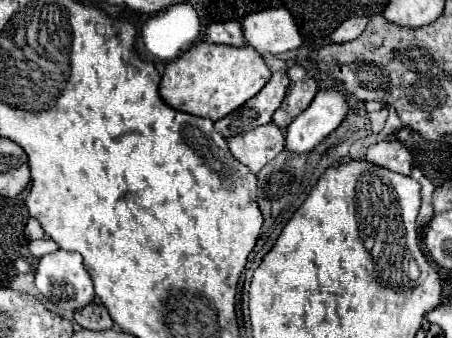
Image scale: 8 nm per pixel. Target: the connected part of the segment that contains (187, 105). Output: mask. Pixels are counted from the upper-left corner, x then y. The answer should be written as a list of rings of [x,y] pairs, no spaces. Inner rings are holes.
[[[204,40],[166,64],[160,82],[160,96],[176,110],[216,122],[218,118],[224,118],[226,114],[242,106],[246,100],[256,96],[268,84],[270,76],[270,68],[254,48],[234,48],[210,44],[208,40]]]

